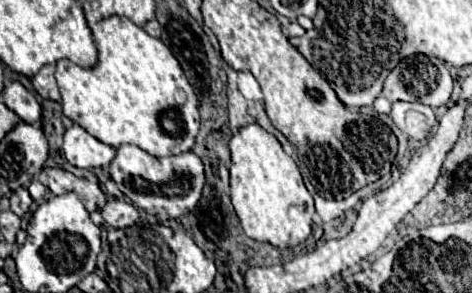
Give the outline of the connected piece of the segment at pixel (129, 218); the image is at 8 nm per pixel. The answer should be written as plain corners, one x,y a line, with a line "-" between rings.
110,197
108,203
104,205
104,209
100,211
104,221
116,229
122,229
122,227
130,227
134,223
138,223
140,215
138,215
138,209
128,203
128,201
120,201
120,199
114,199

